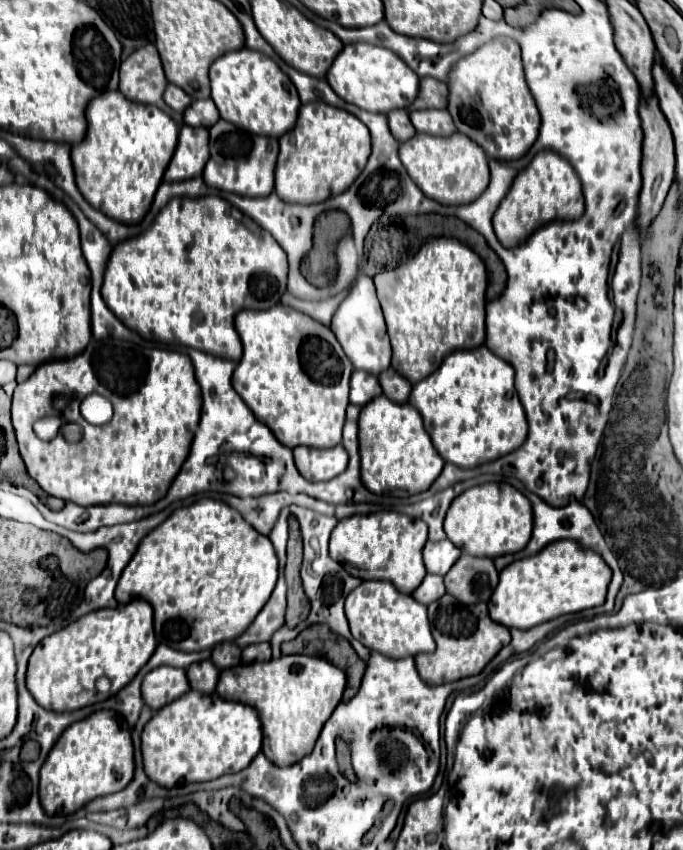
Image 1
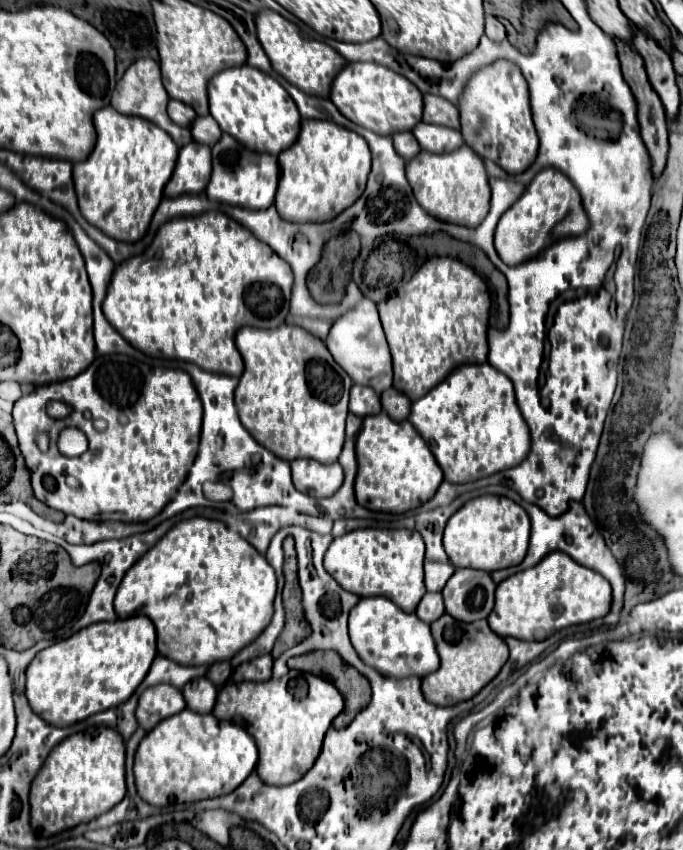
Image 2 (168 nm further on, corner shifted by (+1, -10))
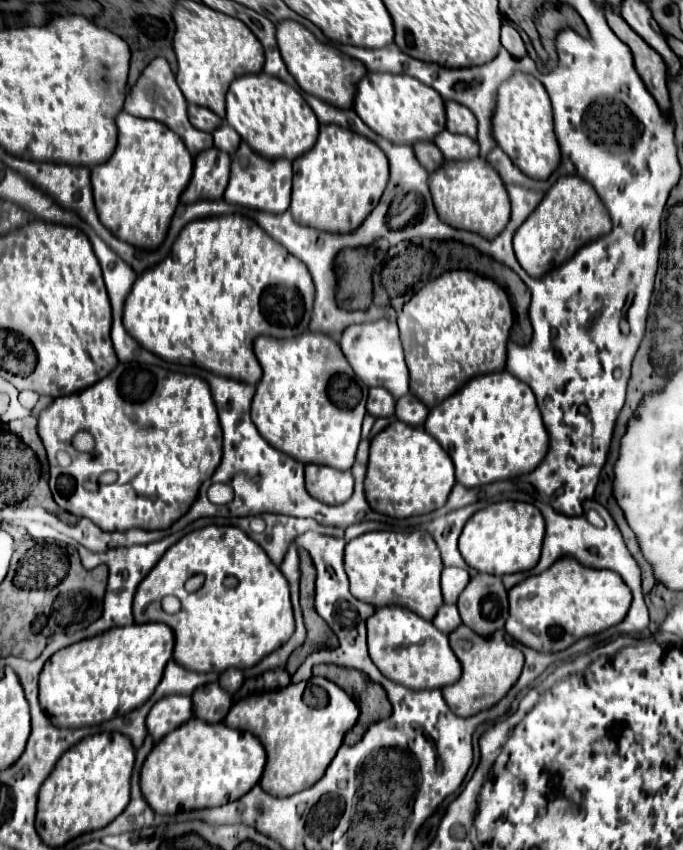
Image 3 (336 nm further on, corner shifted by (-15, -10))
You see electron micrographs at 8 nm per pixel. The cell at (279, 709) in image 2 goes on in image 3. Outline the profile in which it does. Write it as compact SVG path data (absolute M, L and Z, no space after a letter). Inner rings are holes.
M310 677L302 683L290 683L284 689L252 693L232 705L224 723L228 727L252 731L268 755L262 775L264 791L270 795L292 795L304 787L312 787L324 775L328 763L334 759L342 737L354 727L358 719L358 705L336 683L324 677Z

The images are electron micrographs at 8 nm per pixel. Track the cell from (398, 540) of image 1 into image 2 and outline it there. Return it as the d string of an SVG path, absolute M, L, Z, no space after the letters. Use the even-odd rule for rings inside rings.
M354 529L342 537L336 537L326 551L326 571L354 595L384 595L392 599L402 611L414 611L424 595L424 541L418 531L410 529Z

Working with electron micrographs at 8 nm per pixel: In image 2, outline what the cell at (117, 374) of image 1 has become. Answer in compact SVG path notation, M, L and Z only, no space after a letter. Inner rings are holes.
M98 355L94 363L78 377L66 379L62 383L36 387L34 393L20 397L14 405L12 415L14 415L14 425L16 425L16 435L20 441L22 455L32 473L34 495L42 503L66 515L76 515L80 519L140 523L156 517L184 483L198 453L200 427L202 427L202 401L186 371L148 367L146 363L140 363L128 355ZM48 401L64 401L72 409L72 413L64 419L52 419L46 413ZM100 417L108 421L106 431L96 431L92 427L92 421ZM66 427L78 427L88 437L88 451L84 455L66 457L58 451L56 441L60 431ZM38 433L46 433L50 437L48 451L38 449L36 445ZM68 475L76 477L82 483L82 487L70 489L64 481Z

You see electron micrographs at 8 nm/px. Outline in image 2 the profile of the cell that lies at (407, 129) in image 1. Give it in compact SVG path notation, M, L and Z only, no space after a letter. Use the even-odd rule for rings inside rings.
M404 131L404 133L396 133L394 137L394 147L396 147L396 153L400 157L404 157L406 161L414 159L418 153L420 153L420 145L416 143L414 135L410 131Z

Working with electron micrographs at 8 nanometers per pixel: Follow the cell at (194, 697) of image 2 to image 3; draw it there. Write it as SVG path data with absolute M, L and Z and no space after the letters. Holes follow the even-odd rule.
M208 683L192 693L192 703L196 717L208 723L220 723L230 711L232 697L218 683Z

